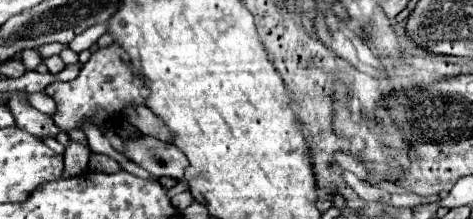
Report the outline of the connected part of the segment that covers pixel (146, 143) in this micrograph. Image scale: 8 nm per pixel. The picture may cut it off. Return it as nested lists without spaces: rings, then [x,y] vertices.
[[[138,135],[136,139],[124,139],[124,157],[140,167],[144,167],[150,175],[156,177],[174,177],[174,179],[182,179],[184,177],[184,169],[186,169],[186,157],[182,151],[178,151],[178,147],[174,147],[172,143],[162,143],[156,137],[150,135]]]

